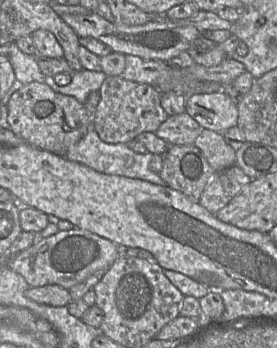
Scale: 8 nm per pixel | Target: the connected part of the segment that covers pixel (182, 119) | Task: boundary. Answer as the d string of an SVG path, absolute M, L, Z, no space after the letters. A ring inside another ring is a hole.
M186 111L168 116L154 132L168 145L193 145L204 128L200 126Z

